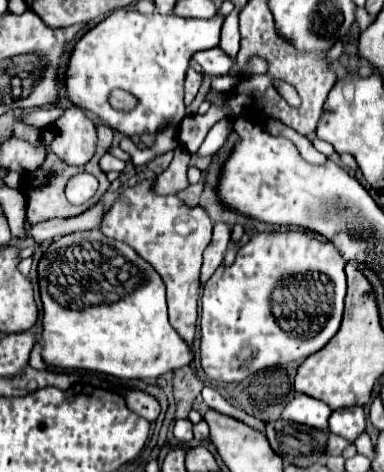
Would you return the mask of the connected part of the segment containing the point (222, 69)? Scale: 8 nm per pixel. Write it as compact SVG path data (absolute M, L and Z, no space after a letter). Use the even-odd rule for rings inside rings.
M213 47L209 51L201 51L201 53L195 53L193 59L203 67L205 73L213 75L213 77L219 77L219 75L227 75L235 63L233 57L229 57L221 47Z

